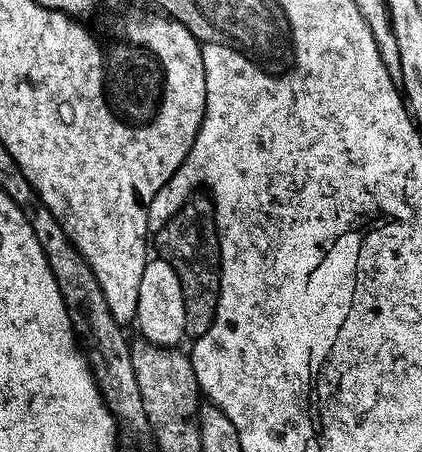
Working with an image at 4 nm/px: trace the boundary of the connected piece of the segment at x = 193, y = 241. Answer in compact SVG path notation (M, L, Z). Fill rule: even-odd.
M192 197L174 213L164 228L153 235L158 258L173 265L173 273L181 281L185 301L185 332L188 336L203 335L213 325L219 296L219 232L215 226L215 205L210 198Z

